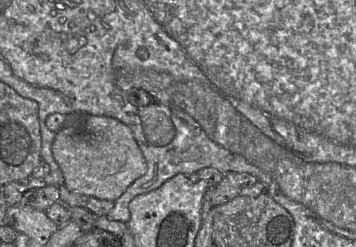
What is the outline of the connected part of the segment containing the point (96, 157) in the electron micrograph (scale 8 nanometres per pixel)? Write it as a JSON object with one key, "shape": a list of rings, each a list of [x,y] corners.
{"shape":[[[85,116],[80,130],[63,126],[56,133],[52,143],[52,154],[63,173],[64,185],[68,190],[100,200],[116,201],[134,181],[147,172],[146,160],[130,128],[119,120],[107,116]]]}

